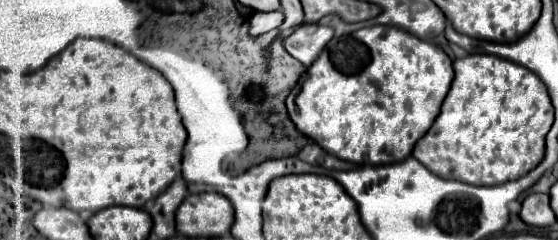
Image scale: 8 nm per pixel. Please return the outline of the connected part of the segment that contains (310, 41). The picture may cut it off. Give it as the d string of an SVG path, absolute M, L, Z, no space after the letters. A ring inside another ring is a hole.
M302 23L300 27L294 29L292 35L288 35L282 41L282 45L292 57L296 57L300 63L308 67L326 47L332 35L334 35L332 27L324 27L320 23Z

